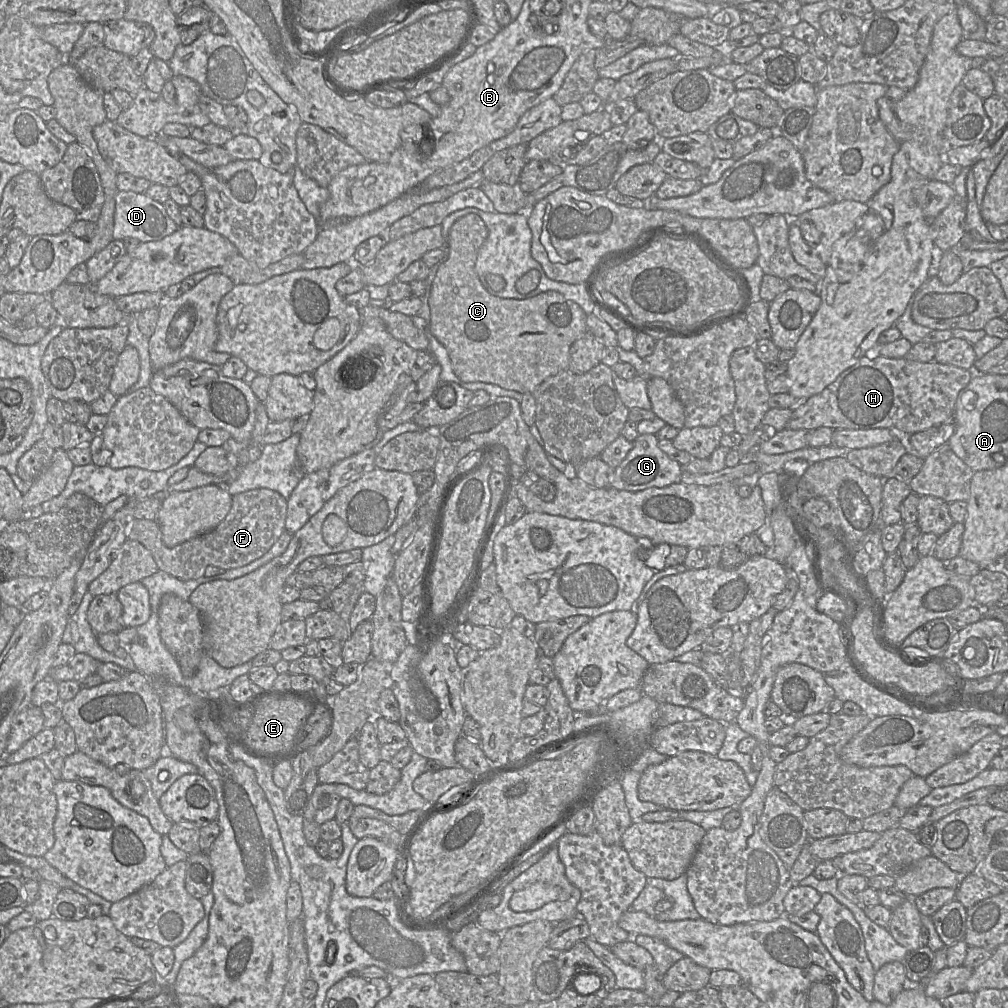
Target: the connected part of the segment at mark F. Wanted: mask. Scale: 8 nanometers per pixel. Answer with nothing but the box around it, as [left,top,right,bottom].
[127,488,287,580]

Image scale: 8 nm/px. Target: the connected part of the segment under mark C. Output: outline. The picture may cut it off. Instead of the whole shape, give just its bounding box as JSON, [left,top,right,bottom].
[419,214,588,394]

